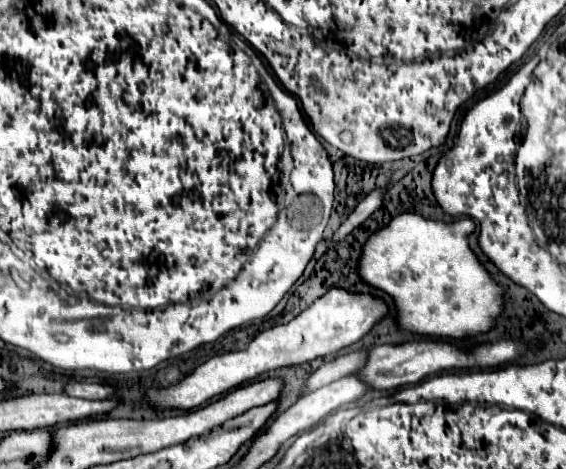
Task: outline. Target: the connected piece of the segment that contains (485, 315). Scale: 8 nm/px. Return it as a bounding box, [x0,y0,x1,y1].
[359,213,503,339]

